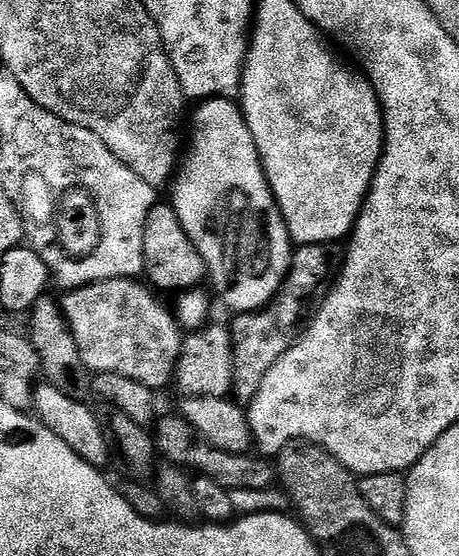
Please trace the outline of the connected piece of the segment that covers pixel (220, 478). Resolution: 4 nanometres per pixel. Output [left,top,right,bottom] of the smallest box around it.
[154,416,278,492]

